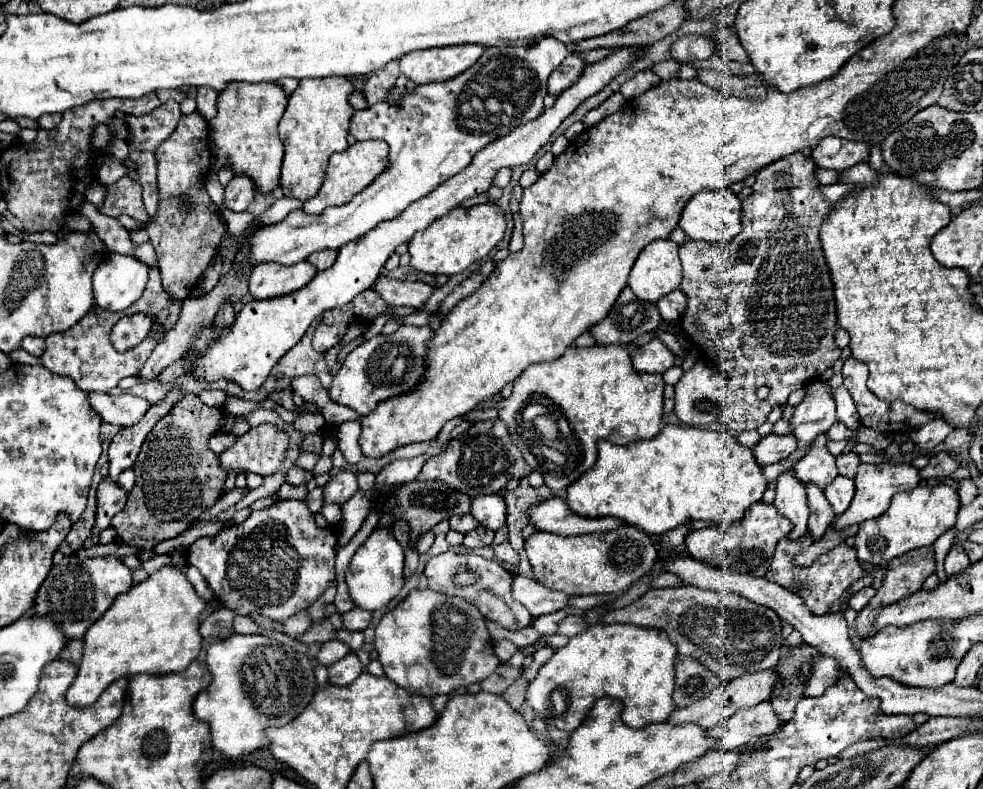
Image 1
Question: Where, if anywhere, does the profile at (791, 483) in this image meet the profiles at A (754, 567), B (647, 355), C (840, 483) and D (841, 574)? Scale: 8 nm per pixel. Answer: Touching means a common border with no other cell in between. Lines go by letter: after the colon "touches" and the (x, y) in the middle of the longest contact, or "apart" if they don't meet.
A: touches (784, 516)
B: apart
C: apart
D: touches (797, 537)

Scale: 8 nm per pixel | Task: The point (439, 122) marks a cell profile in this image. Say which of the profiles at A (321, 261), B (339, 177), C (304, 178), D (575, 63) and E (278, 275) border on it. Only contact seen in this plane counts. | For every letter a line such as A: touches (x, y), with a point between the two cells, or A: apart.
A: touches (321, 250)
B: touches (365, 187)
C: touches (350, 120)
D: touches (554, 70)
E: touches (280, 262)

